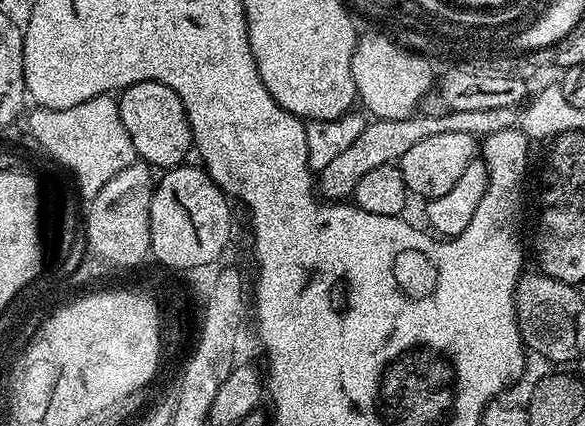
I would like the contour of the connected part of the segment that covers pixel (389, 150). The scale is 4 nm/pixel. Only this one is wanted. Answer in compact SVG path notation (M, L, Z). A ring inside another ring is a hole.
M514 106L493 109L461 109L451 110L445 116L412 113L406 119L377 119L364 122L361 133L353 140L349 149L342 150L338 157L333 157L329 165L325 165L317 175L317 187L322 198L327 201L343 201L354 196L357 181L369 173L369 169L377 169L377 165L394 164L403 158L421 137L433 133L469 133L476 137L486 137L497 131L509 131L516 126L517 111Z

